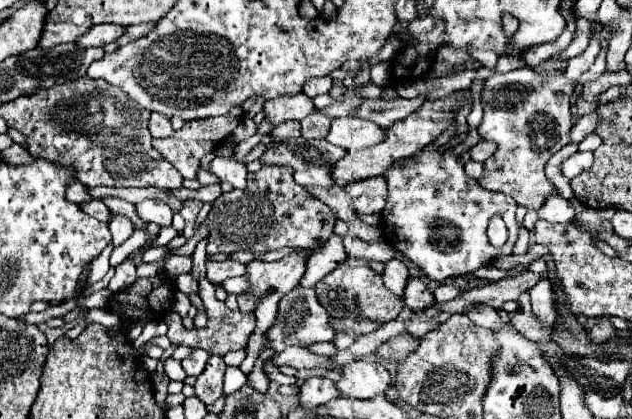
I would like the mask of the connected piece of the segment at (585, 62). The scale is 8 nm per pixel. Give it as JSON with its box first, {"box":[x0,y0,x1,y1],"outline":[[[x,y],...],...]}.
{"box":[564,25,614,81],"outline":[[[604,25],[602,31],[598,31],[598,33],[590,39],[590,45],[586,47],[584,53],[580,53],[580,55],[574,57],[574,59],[568,59],[568,67],[566,67],[564,73],[568,75],[570,81],[578,81],[580,75],[586,73],[586,71],[594,65],[596,57],[598,57],[600,51],[602,51],[602,41],[610,41],[612,33],[614,33],[614,29],[610,29],[608,25]]]}

